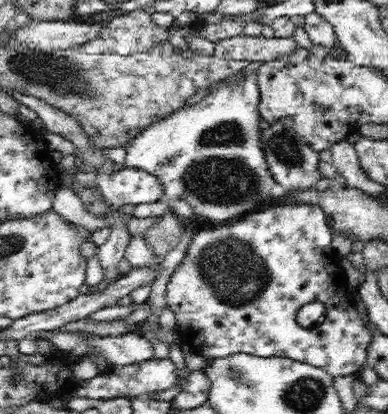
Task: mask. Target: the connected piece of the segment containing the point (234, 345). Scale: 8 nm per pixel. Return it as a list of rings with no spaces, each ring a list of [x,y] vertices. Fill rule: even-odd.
[[[271,206],[269,209],[266,209],[266,211],[260,211],[259,213],[252,212],[252,215],[248,214],[245,218],[232,221],[230,225],[195,230],[184,252],[184,257],[181,259],[181,262],[177,264],[176,271],[173,271],[173,275],[167,284],[166,301],[168,309],[176,315],[176,332],[180,337],[180,341],[190,344],[196,352],[200,352],[204,357],[210,359],[226,359],[239,353],[247,353],[257,358],[289,357],[297,362],[311,363],[316,367],[323,367],[335,376],[348,374],[358,375],[359,371],[365,365],[366,350],[370,339],[372,339],[372,334],[370,330],[368,330],[366,322],[362,319],[358,307],[356,307],[354,301],[351,300],[350,295],[352,295],[353,289],[349,286],[348,273],[346,272],[346,266],[344,266],[345,257],[342,257],[340,253],[332,247],[334,235],[332,235],[333,231],[331,227],[328,227],[326,217],[318,207]],[[316,300],[324,303],[327,309],[326,319],[324,323],[322,323],[320,327],[316,327],[316,329],[304,329],[304,327],[300,327],[296,321],[298,310],[303,305]]]

